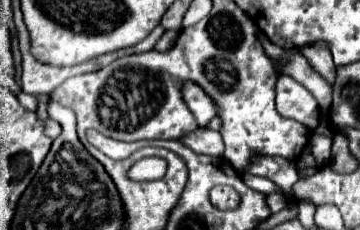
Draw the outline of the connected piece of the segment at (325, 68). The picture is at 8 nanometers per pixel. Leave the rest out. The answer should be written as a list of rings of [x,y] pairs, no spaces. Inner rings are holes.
[[[312,43],[300,49],[301,53],[310,61],[310,67],[320,73],[330,85],[334,83],[336,67],[332,63],[332,53],[328,51],[326,43]]]

